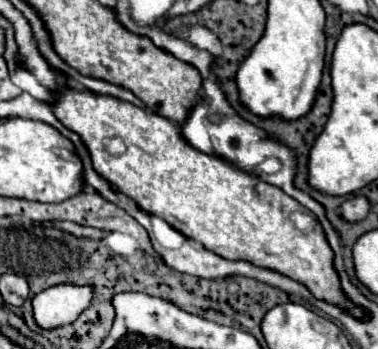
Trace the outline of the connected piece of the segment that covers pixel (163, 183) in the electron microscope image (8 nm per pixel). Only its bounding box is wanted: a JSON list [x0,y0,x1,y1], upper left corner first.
[52,88,362,316]

